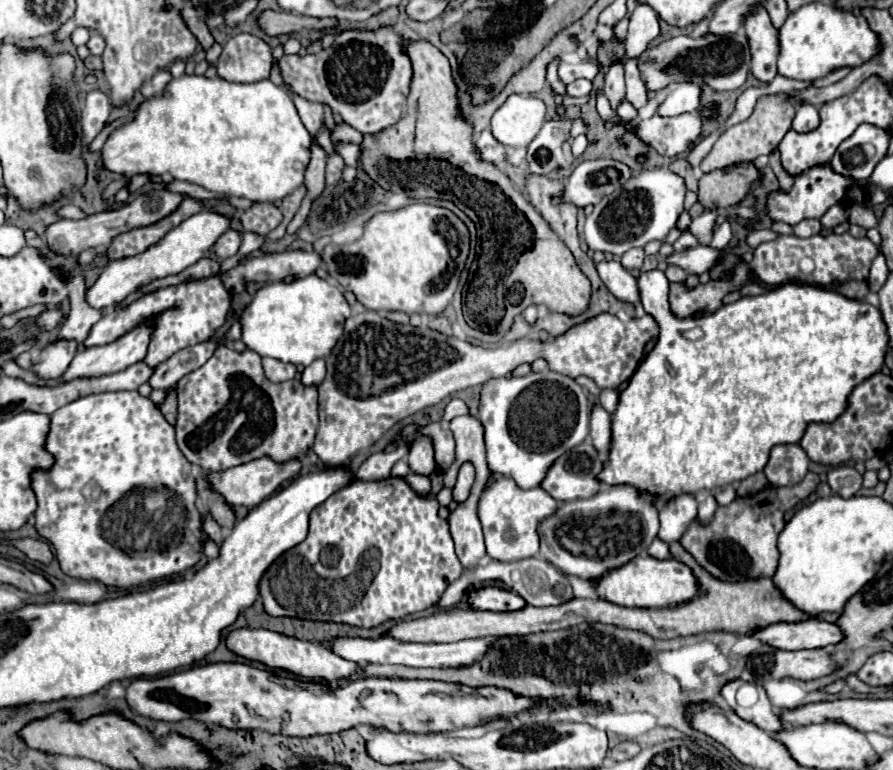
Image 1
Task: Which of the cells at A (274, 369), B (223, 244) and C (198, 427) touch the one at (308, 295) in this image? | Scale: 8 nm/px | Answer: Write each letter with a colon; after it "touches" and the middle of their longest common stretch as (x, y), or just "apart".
A: touches (281, 360)
B: apart
C: touches (254, 351)

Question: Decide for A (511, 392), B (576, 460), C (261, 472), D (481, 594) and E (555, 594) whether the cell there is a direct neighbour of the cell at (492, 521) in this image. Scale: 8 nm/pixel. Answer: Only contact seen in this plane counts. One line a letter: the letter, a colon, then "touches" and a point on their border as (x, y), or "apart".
A: touches (514, 481)
B: touches (547, 493)
C: apart
D: apart
E: touches (510, 561)

